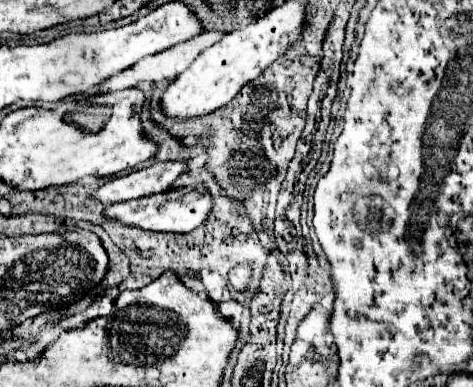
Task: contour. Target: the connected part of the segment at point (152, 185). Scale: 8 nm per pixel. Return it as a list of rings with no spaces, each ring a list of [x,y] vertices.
[[[186,160],[184,162],[156,162],[148,168],[108,180],[100,188],[96,188],[90,196],[92,200],[110,206],[124,200],[136,200],[142,196],[166,192],[170,184],[184,172],[184,168],[186,168]]]

